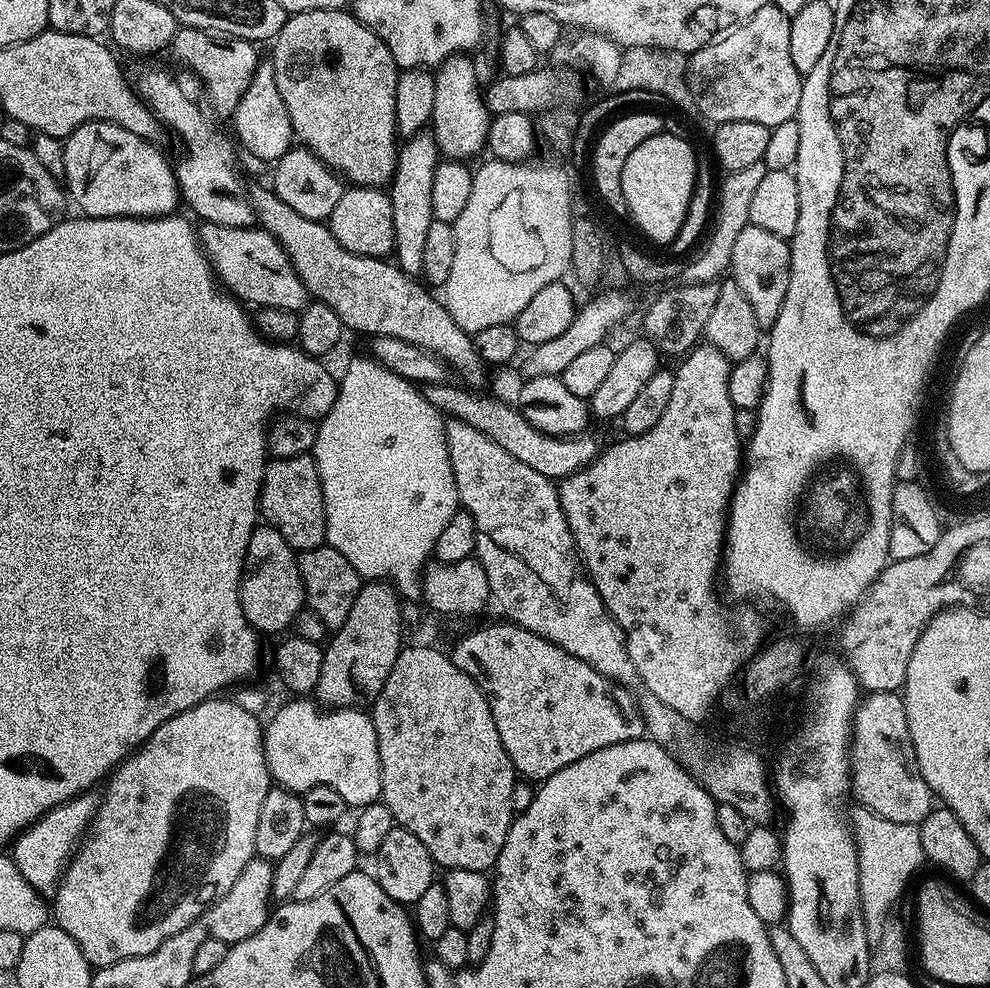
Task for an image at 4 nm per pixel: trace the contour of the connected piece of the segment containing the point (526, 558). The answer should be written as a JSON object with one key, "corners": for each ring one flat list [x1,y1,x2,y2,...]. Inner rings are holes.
{"corners":[[449,419,444,429,450,450,450,466,454,482,458,486,460,508,468,512,470,518,474,518,474,556,480,561,482,570,486,570,494,604,508,615,505,617,511,623,554,642,554,646,566,650,566,654,574,654,574,658,582,658,582,662,594,666,598,674,615,680,617,684,635,685,636,671,626,650,624,629,620,628,615,618,608,613,598,590,588,579,588,573,580,563,576,543,570,534,566,514,562,510,557,485,518,461,514,455,508,454,486,434,466,422]]}

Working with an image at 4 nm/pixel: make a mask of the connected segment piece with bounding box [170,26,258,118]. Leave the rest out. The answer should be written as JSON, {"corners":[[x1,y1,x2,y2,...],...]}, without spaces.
{"corners":[[180,26,177,27,172,39,170,52,173,52,184,63,181,65,187,71,192,72,201,81,207,107,213,113,216,111,218,115,228,118,238,106,244,87,248,84,252,71,256,69,258,63,256,48,257,45,251,40,207,32,201,28]]}

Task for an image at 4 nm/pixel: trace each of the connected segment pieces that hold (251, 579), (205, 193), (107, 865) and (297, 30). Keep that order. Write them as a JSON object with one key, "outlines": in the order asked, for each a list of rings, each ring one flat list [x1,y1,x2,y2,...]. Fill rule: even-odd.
{"outlines":[[[261,523,250,534,244,573,240,579,240,601,242,614,246,614,250,626,260,634,287,633,295,625,296,615,305,611,304,583,298,570,297,549,291,548,286,538,282,538,282,534,268,524]],[[161,67,161,68,148,68,148,69,145,70,145,72,138,73,137,76,136,76,136,80,134,78,134,87,135,87,136,92,138,93,138,95,140,95,140,99,143,100,144,103,148,105,148,108,150,109,150,111,152,111,153,114,156,115,158,117,158,119,160,119,161,124,164,125,165,129,167,129,167,131,169,133,171,133,171,132,177,132,177,134,180,135,181,138,184,139,186,143,188,143,188,149,186,149,185,152,181,154,180,161,178,161,178,162,175,161,174,171,176,173,176,182,177,182,178,186,180,187,180,198,181,198,181,201,183,201,183,203,185,205,188,203,189,210,193,212,193,214,191,213,191,215,193,217,201,216,199,218,201,221,204,221,204,222,207,222,207,223,210,223,210,224,217,224,218,226,230,226,231,228,250,228,250,227,253,227,253,225,255,225,257,223,256,212,255,212,255,210,253,210,252,205,251,205,250,200,249,200,249,197,246,195,246,188,245,188,245,192,244,192,244,184,243,184,243,182,240,181,240,172,239,172,238,169,236,169,236,152,237,152,237,149,234,147,233,141,230,139,230,136,229,136,229,140,230,141,228,141,227,134,224,133,224,132,219,132,219,130,216,129,215,126,211,124,212,120,210,119,209,113,207,111,206,111,205,114,203,114,202,116,200,116,200,114,202,112,196,112,196,108,192,108,192,104,188,104,188,100,184,100,184,96,180,96,180,92,176,92,176,84,168,84,168,70,165,70,163,67]],[[224,698,204,700,201,704,195,704,190,710,182,710,182,714,162,722,162,726,154,730,148,743,133,752,111,773,107,781,108,789,105,790,104,797,102,795,99,797,92,823,80,847,77,848,76,855,69,862,68,869,60,877,60,883,54,889,56,901,51,901,50,904,54,923,56,927,64,928,66,934,74,938,74,942,78,942,78,950,82,950,82,954,93,969,105,968,117,964,120,960,145,956,158,950,158,946,162,946,166,938,186,930,208,909,210,904,215,904,220,897,224,896,230,890,230,886,234,886,238,874,242,874,242,870,246,870,248,863,256,856,254,830,258,830,258,814,262,811,262,798,266,798,270,787,270,777,264,757,264,729,261,721,256,721,259,720,257,713,242,710,233,699,220,699]],[[327,8,291,13,270,47,270,63,278,82,278,94,282,94,282,102,286,102,286,110,290,114,293,137,349,185,362,188,387,185,396,169,398,151,394,118,398,69,386,42,358,22,351,11]]]}

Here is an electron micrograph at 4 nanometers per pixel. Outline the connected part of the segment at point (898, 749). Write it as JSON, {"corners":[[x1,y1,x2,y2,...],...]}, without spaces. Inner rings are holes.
{"corners":[[870,692,856,705,850,741,850,792,859,807,890,818,890,822,919,826,932,813,934,797,916,761,900,692]]}

